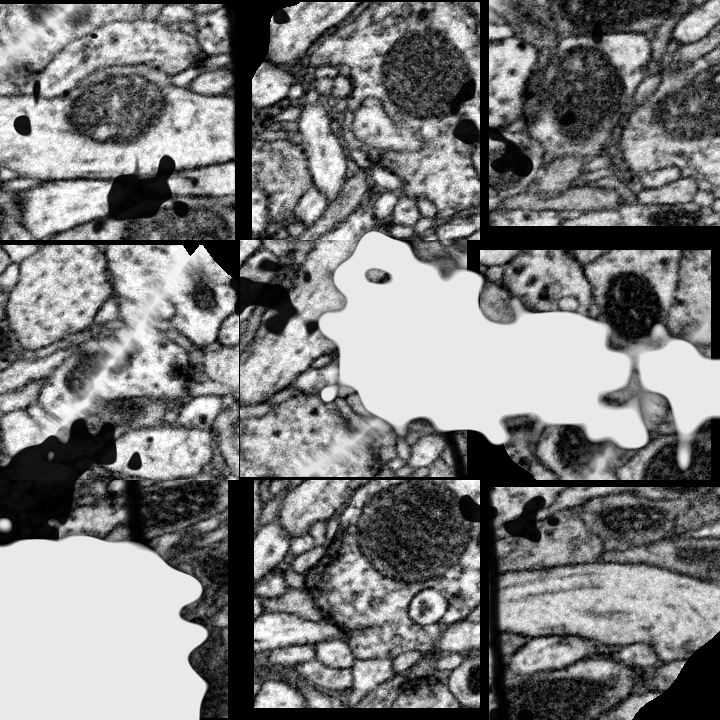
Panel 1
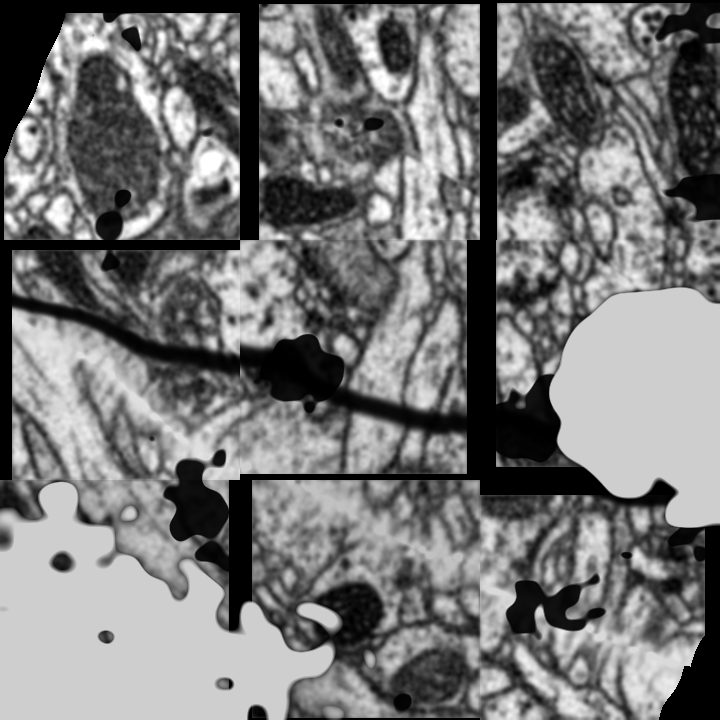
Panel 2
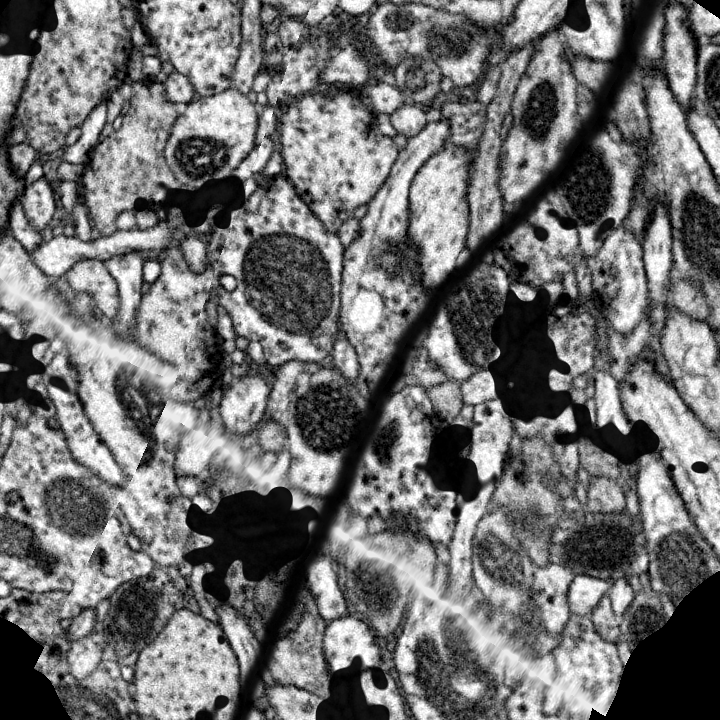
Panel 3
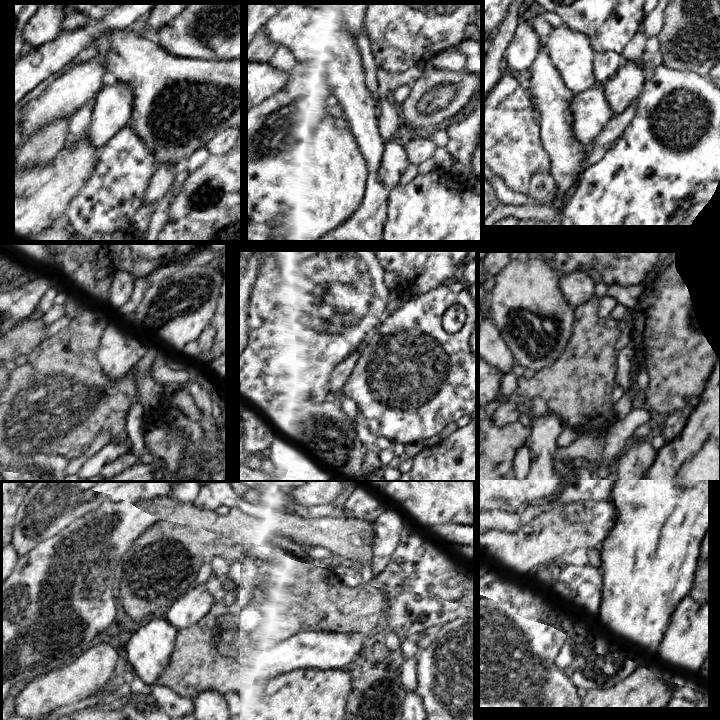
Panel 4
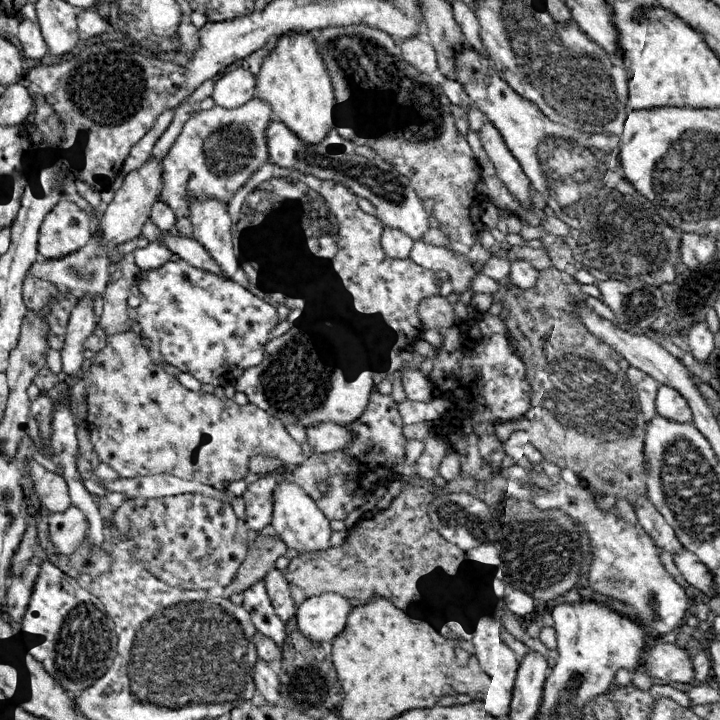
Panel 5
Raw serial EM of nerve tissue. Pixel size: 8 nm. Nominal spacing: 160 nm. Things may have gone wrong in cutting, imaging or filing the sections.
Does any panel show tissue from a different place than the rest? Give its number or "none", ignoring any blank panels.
none

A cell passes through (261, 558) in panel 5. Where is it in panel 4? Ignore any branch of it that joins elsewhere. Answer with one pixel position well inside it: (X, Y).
(161, 565)

